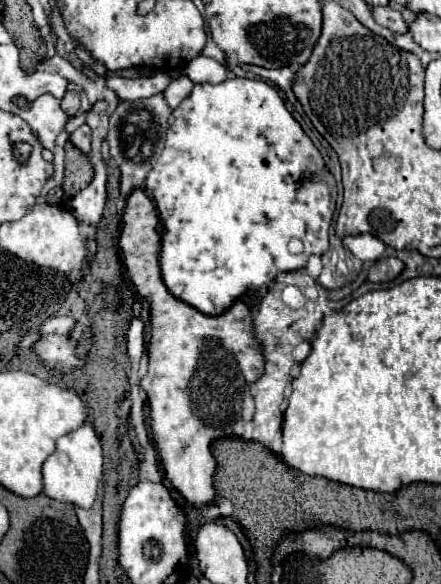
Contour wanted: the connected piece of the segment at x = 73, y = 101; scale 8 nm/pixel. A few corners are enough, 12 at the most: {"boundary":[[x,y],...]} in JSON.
{"boundary":[[69,90],[61,108],[75,116],[79,110],[79,92]]}

